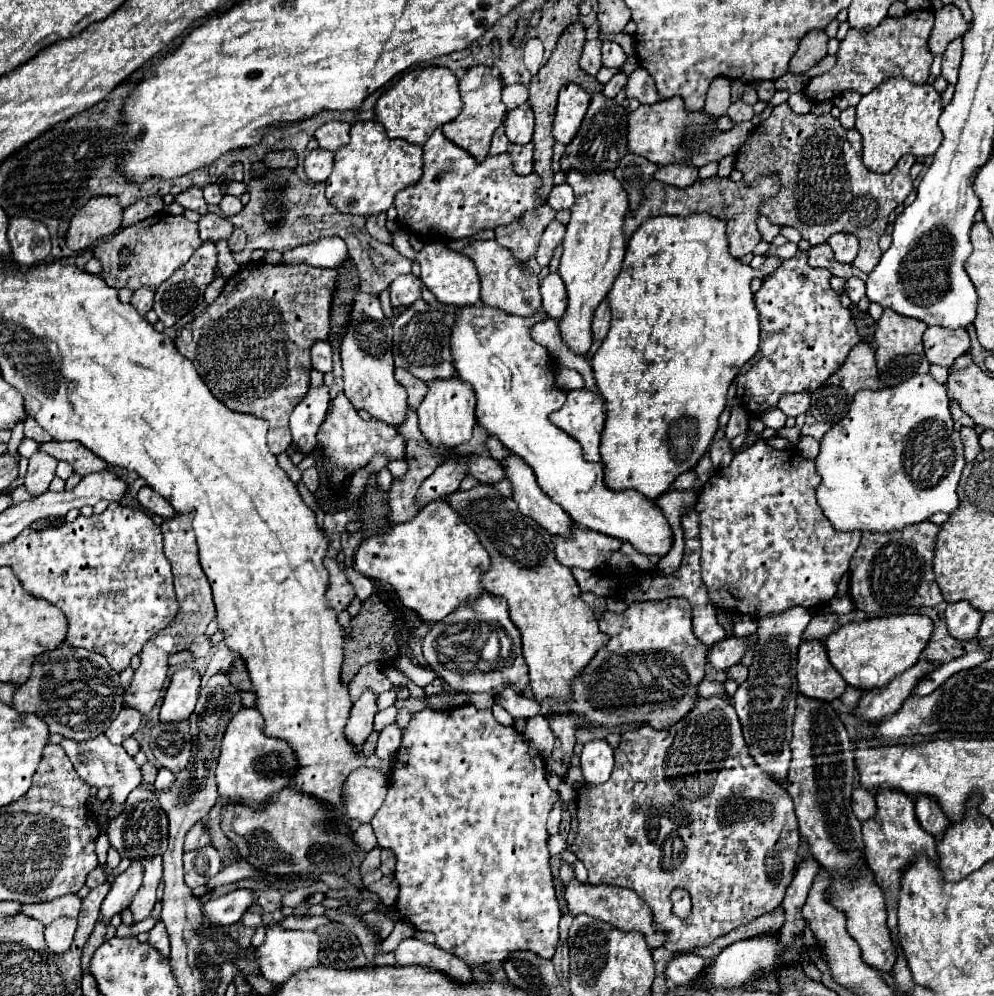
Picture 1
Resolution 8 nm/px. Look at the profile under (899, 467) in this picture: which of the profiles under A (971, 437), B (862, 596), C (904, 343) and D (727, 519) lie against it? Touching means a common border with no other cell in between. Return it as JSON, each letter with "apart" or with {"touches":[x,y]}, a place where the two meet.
{"A":{"touches":[962,447]},"B":{"touches":[893,530]},"C":{"touches":[904,380]},"D":{"touches":[821,509]}}

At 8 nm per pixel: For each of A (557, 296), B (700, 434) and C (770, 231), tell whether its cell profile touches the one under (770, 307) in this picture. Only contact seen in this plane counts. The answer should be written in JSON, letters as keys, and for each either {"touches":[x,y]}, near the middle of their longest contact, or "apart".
{"A":"apart","B":{"touches":[759,322]},"C":"apart"}

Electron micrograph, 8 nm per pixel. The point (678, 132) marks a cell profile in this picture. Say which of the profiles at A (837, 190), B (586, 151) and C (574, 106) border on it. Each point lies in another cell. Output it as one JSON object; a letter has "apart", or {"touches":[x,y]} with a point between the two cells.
{"A":{"touches":[745,141]},"B":{"touches":[627,132]},"C":"apart"}

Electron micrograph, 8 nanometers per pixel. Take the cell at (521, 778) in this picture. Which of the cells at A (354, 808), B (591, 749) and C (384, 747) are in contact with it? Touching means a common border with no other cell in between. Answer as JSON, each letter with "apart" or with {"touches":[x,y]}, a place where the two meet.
{"A":{"touches":[383,800]},"B":"apart","C":{"touches":[399,746]}}

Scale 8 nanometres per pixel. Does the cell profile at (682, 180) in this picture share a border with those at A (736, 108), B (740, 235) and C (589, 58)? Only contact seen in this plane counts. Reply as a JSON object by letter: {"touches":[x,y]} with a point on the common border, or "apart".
{"A":"apart","B":{"touches":[673,185]},"C":"apart"}

